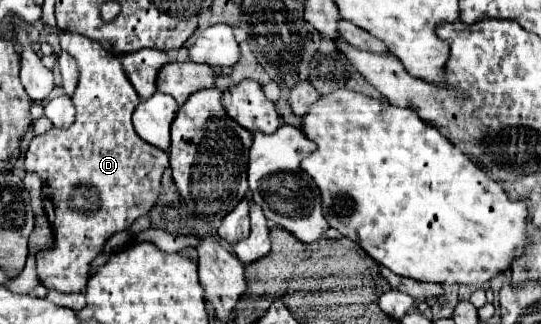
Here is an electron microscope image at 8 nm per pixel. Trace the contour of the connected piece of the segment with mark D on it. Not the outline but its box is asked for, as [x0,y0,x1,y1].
[26,33,168,293]

